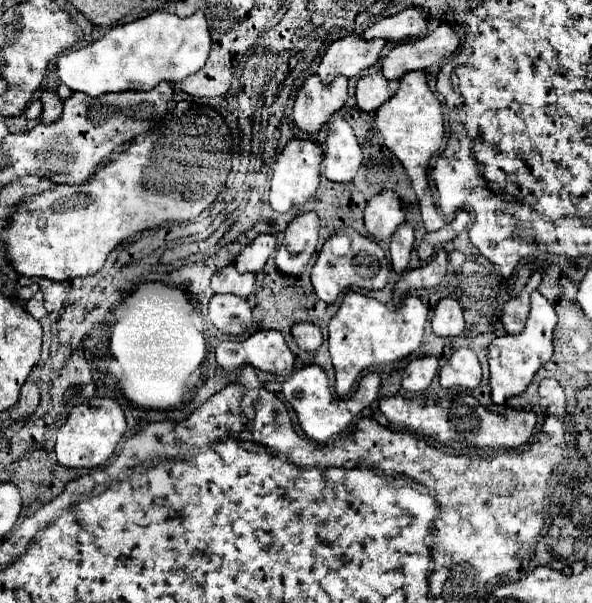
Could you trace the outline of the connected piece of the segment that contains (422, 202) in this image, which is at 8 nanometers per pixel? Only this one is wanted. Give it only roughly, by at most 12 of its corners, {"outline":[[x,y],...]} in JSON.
{"outline":[[424,71],[404,75],[376,127],[412,181],[426,231],[442,229],[428,165],[444,137]]}

